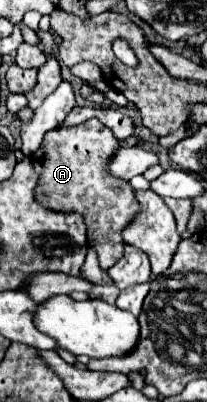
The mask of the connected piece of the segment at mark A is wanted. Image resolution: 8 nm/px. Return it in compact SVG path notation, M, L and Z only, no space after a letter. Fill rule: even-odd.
M88 120L74 128L56 128L44 136L38 154L32 156L34 170L40 180L36 200L56 212L80 212L88 226L88 240L94 242L100 266L108 270L122 256L122 230L126 222L138 214L138 200L128 180L118 180L108 174L108 162L118 150L118 138L102 126L100 120Z

